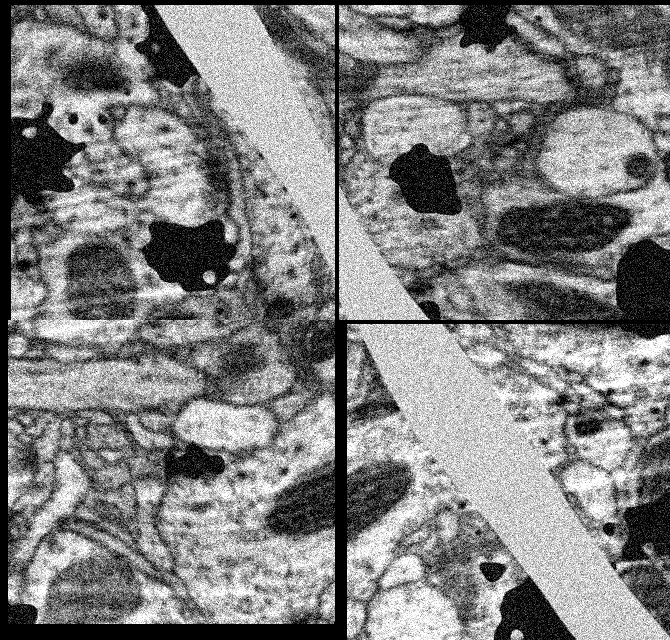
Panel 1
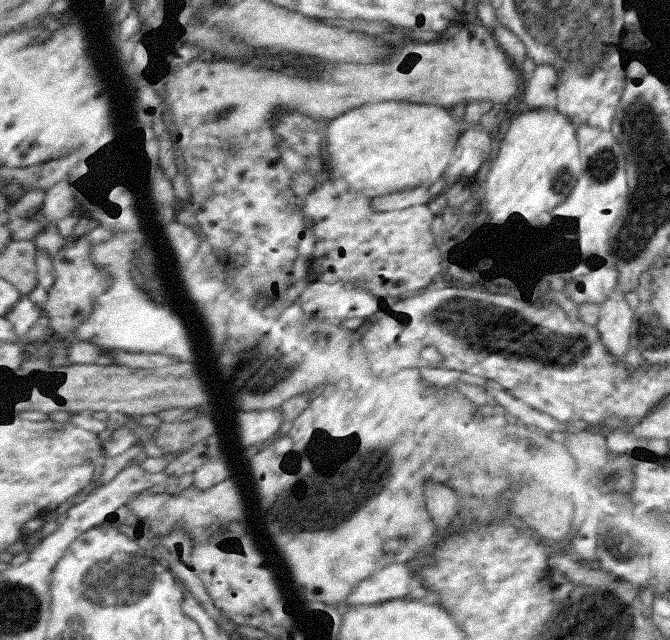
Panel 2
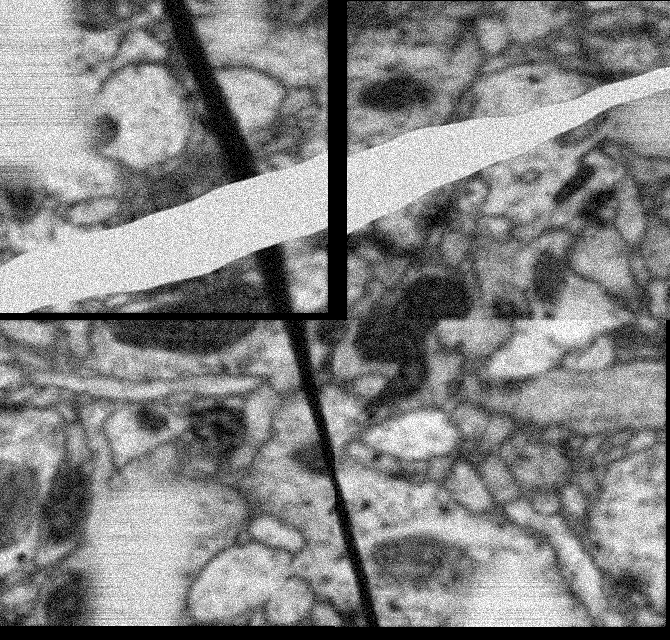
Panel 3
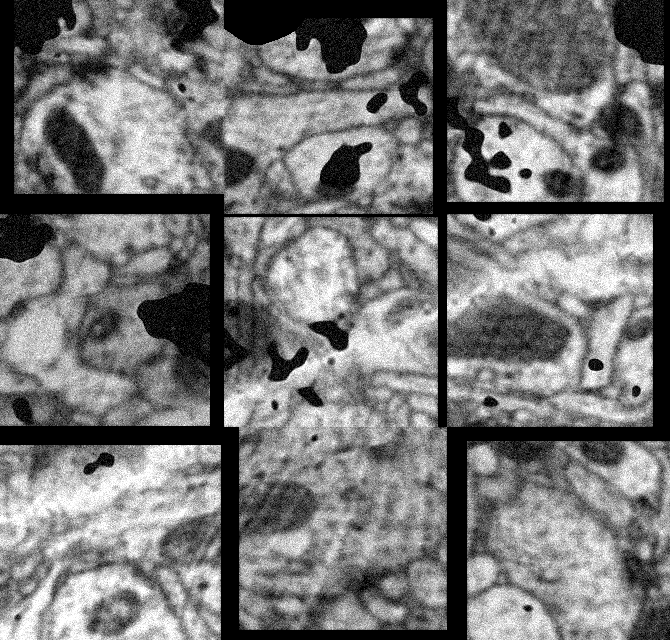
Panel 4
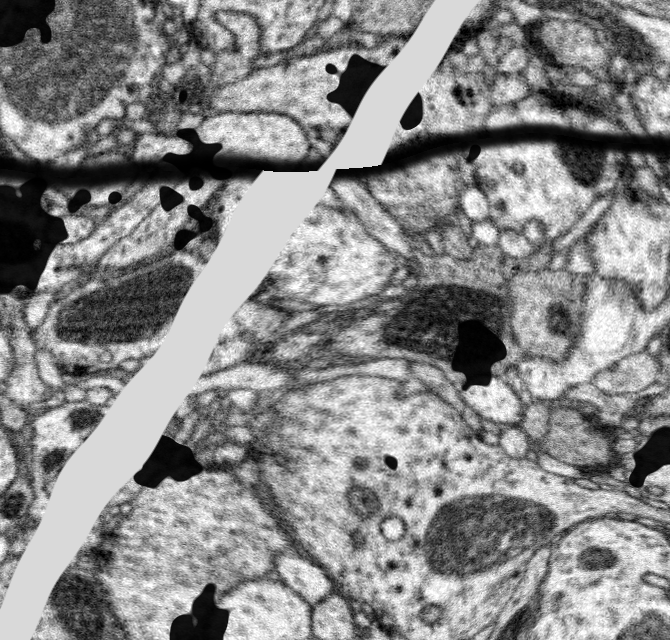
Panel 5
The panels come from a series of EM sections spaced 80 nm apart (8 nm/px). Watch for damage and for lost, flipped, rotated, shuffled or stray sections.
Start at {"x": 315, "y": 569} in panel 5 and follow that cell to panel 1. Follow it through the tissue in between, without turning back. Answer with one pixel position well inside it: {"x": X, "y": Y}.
{"x": 405, "y": 569}

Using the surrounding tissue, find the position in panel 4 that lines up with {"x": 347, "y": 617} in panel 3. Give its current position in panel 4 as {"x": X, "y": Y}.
{"x": 360, "y": 582}

